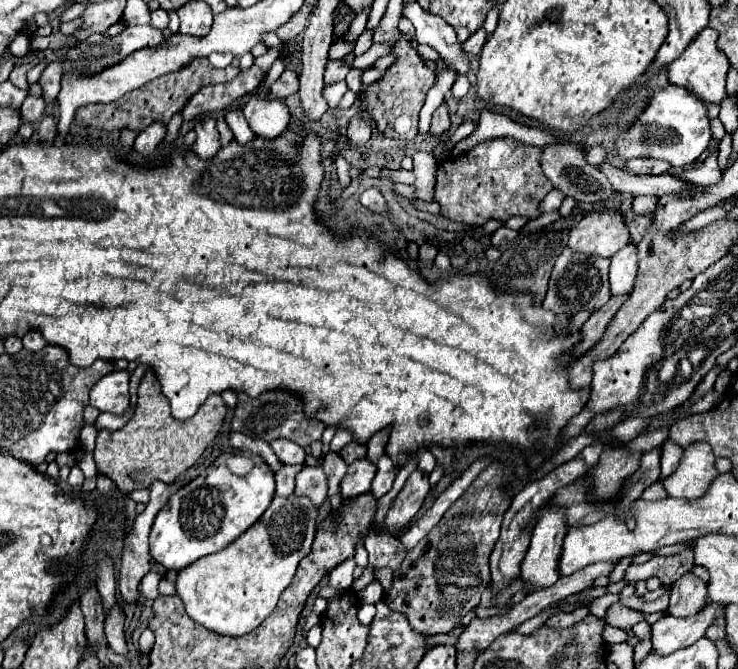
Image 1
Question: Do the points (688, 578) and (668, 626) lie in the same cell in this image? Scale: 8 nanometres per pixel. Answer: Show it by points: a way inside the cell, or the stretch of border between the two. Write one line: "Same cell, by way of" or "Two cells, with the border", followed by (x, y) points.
Two cells, with the border (667, 613), (669, 615), (672, 615), (673, 617), (678, 618), (692, 617), (693, 615), (700, 614), (700, 612), (708, 605), (708, 602)

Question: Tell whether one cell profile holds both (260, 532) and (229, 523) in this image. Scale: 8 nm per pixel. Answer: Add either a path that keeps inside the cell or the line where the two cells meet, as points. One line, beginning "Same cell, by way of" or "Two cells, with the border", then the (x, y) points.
Two cells, with the border (207, 556), (222, 551), (233, 543), (235, 539), (246, 533), (261, 518), (261, 515), (269, 508), (269, 505), (271, 505), (276, 496)

